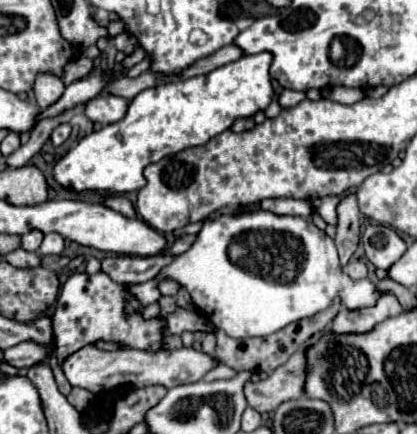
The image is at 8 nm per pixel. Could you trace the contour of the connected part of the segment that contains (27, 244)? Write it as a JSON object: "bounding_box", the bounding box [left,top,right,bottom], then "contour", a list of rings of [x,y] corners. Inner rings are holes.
{"bounding_box":[21,232,43,252],"contour":[[[27,232],[27,234],[21,236],[21,246],[29,252],[39,250],[41,242],[43,242],[43,232]]]}

